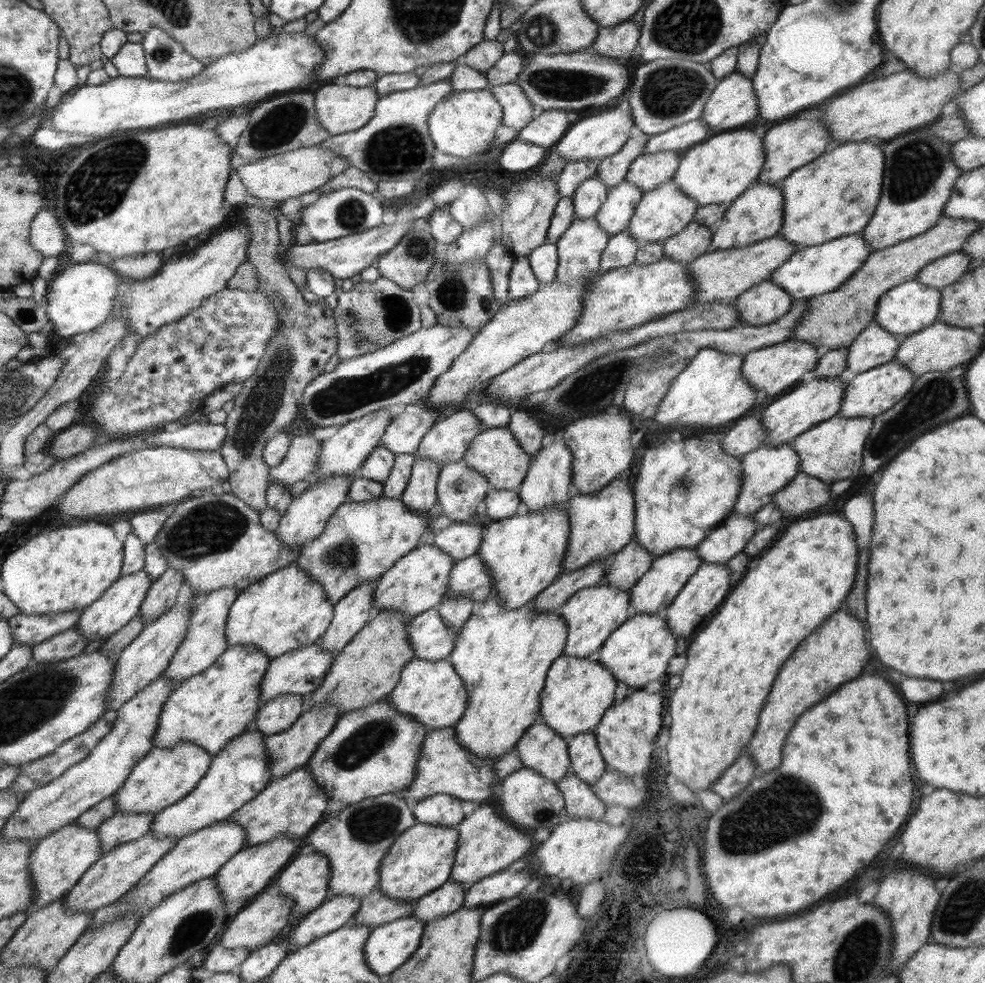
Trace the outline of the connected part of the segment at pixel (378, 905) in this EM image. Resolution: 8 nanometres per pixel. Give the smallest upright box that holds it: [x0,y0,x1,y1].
[350,887,414,930]

